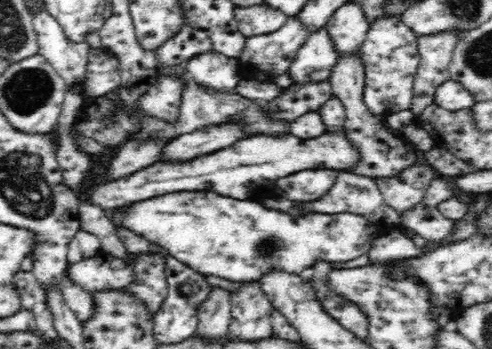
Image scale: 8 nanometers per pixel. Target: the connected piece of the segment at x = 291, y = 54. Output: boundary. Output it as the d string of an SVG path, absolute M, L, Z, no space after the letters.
M295 16L288 17L285 25L279 28L278 31L270 32L266 35L255 35L247 39L243 54L237 58L237 61L246 65L249 73L254 71L251 79L268 82L269 79L288 72L289 66L292 65L297 52L304 45L305 40L309 39L310 35L311 32L299 22L299 18Z

